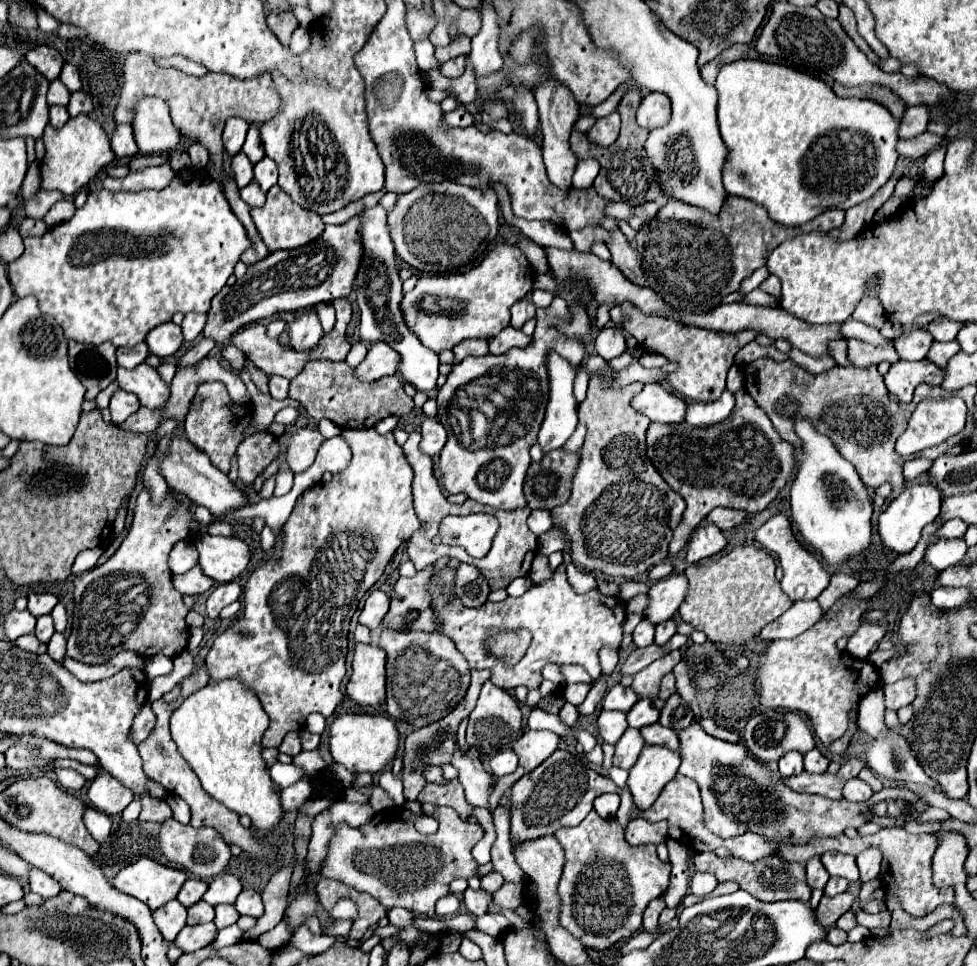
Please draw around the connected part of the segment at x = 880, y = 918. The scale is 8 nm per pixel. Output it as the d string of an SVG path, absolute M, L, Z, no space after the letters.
M856 909L856 919L864 927L876 927L876 929L882 929L882 931L886 931L890 927L890 913L888 911L870 915L870 913L864 913L864 911Z

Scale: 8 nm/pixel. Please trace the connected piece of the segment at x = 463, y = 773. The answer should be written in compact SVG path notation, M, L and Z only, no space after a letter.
M456 747L452 765L458 769L458 779L464 785L464 793L466 793L466 801L474 807L484 807L488 809L488 797L494 785L494 777L482 767L482 763L478 759L472 759L470 755L462 753L460 747Z

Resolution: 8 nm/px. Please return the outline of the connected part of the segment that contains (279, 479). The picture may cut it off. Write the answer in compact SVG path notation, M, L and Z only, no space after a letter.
M280 469L276 475L276 489L274 495L286 495L292 489L292 471L290 469Z

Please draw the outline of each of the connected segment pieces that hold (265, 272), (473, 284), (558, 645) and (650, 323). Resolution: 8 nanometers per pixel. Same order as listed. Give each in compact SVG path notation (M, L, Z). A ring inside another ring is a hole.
M358 215L344 225L326 225L320 239L292 251L270 253L256 265L250 265L246 275L232 287L222 287L212 299L212 309L208 311L208 323L202 335L224 345L240 327L254 321L272 317L280 311L300 311L324 301L346 297L354 287L362 257L364 245Z
M516 245L494 247L480 265L460 275L424 275L418 279L416 287L404 293L400 309L406 327L426 345L428 349L440 353L444 349L454 349L464 339L492 339L500 329L510 325L510 307L524 299L528 293L528 261ZM426 295L432 295L438 303L446 307L438 313L430 313L422 307Z
M560 565L552 581L544 581L544 585L534 585L520 597L508 597L502 603L486 603L480 609L468 609L462 605L462 601L456 597L454 587L456 587L456 569L454 567L444 567L430 579L430 597L432 597L432 611L438 621L440 633L448 635L454 639L456 647L464 657L468 659L472 669L490 669L492 677L490 681L506 691L526 685L528 689L536 689L542 683L540 669L546 663L574 663L584 667L590 677L596 681L600 677L600 663L598 663L598 651L604 645L618 647L622 641L622 623L626 619L624 613L624 603L616 597L606 597L598 589L578 595L570 587L566 579L566 569ZM444 589L450 589L448 597ZM508 629L528 629L532 633L532 643L522 661L516 667L506 667L500 659L488 657L482 649L482 641L486 633L496 633L496 631L508 631Z
M630 302L623 303L621 309L626 315L622 321L624 333L632 335L640 343L640 347L656 351L668 357L670 361L678 361L678 371L668 375L668 383L674 389L678 389L678 393L688 401L704 401L704 403L716 401L726 389L726 373L734 363L734 355L756 337L754 331L740 331L740 335L726 335L698 327L686 327L670 317L644 315Z

